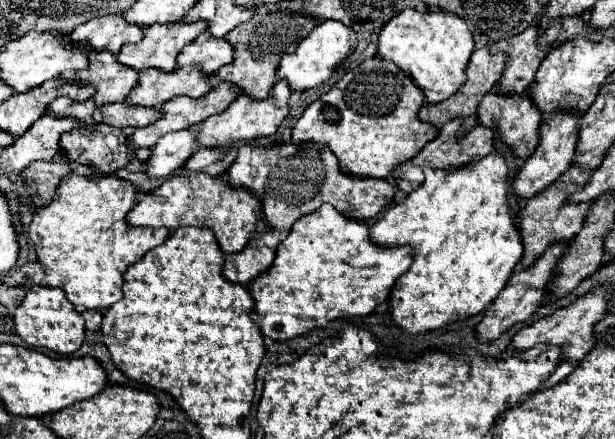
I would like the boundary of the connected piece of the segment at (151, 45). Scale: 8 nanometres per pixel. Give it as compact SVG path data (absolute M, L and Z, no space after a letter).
M205 21L197 23L157 23L145 29L141 43L127 43L119 51L119 61L133 69L163 69L173 71L181 49L207 29Z

